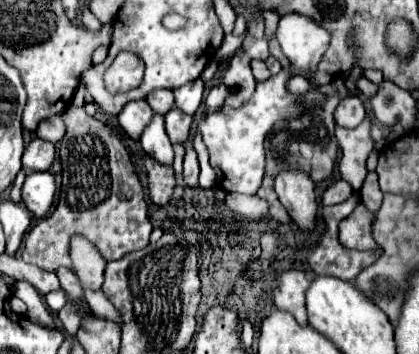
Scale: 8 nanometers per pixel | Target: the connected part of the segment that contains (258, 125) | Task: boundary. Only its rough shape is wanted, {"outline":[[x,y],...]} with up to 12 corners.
{"outline":[[288,74],[256,84],[240,110],[200,122],[218,186],[254,196],[264,140],[324,96],[292,96]]}

